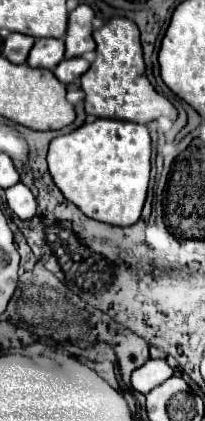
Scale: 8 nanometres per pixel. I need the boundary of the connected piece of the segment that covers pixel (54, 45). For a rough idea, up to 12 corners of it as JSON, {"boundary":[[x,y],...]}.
{"boundary":[[37,38],[27,64],[55,68],[63,60],[61,38]]}

